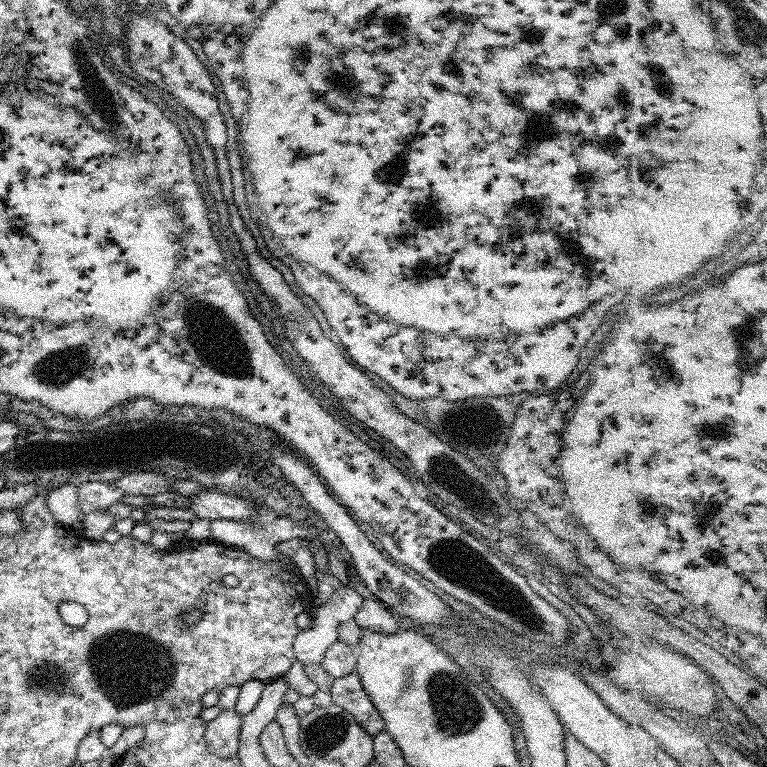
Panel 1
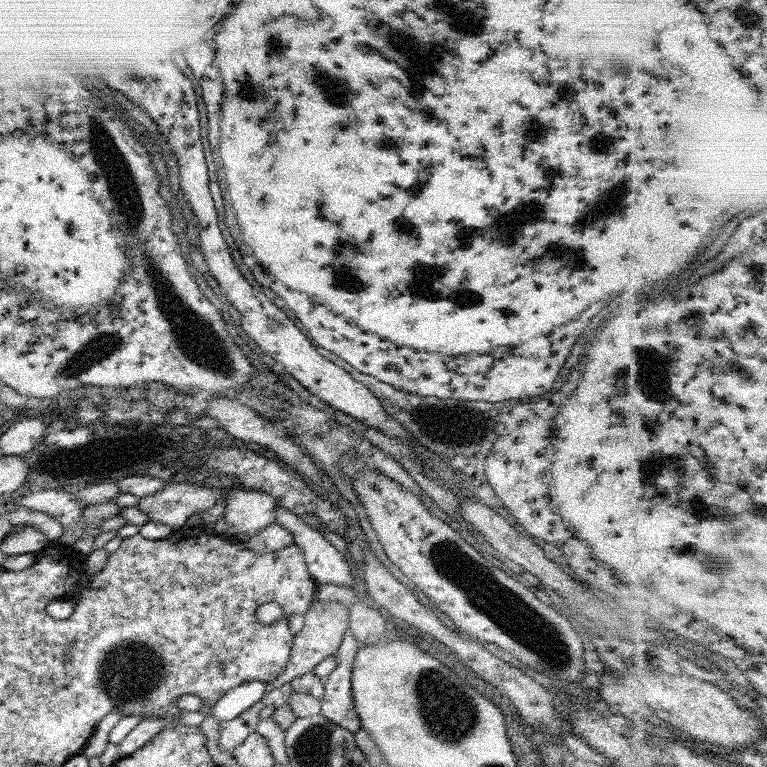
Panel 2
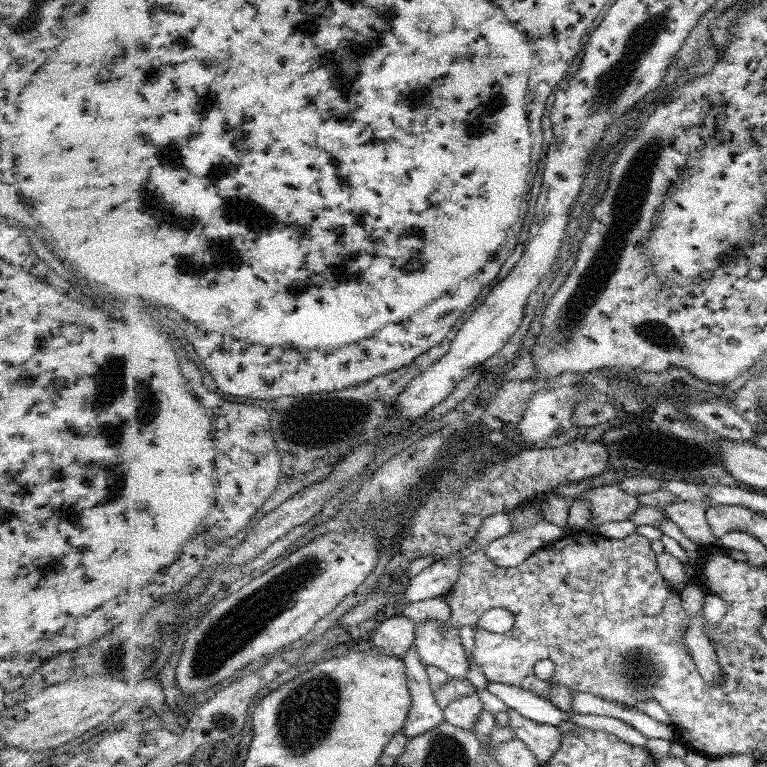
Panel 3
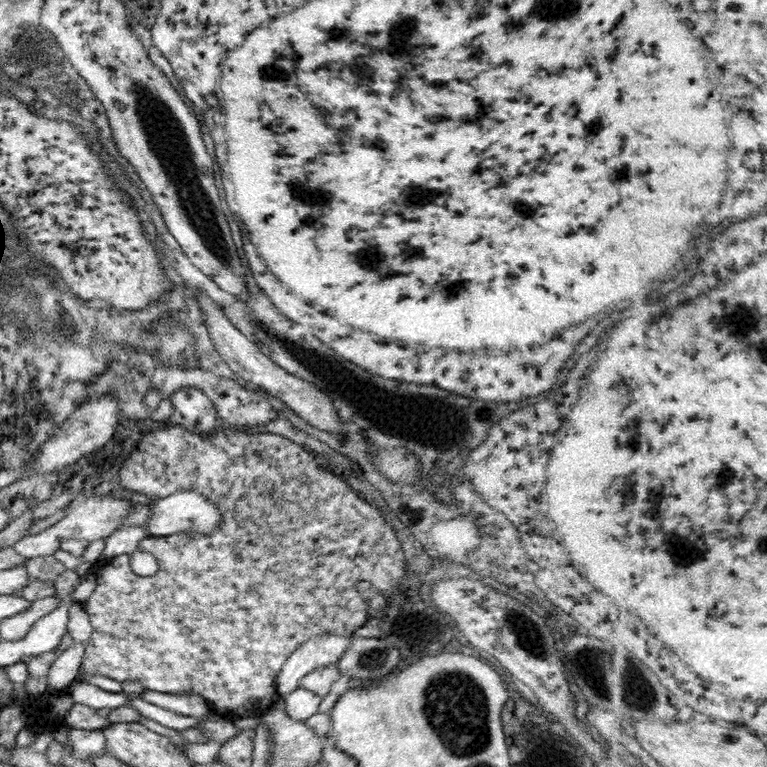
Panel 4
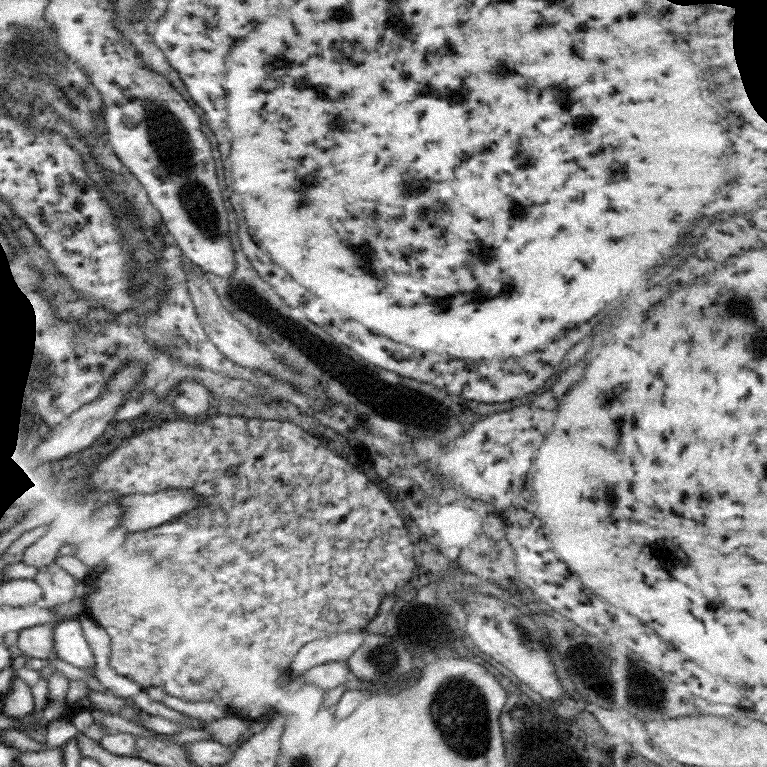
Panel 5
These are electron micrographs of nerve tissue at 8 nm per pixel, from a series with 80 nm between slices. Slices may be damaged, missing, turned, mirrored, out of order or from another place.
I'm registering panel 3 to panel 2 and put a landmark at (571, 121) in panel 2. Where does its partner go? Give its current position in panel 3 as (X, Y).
(199, 124)

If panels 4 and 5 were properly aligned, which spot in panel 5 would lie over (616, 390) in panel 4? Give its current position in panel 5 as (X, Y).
(605, 391)

